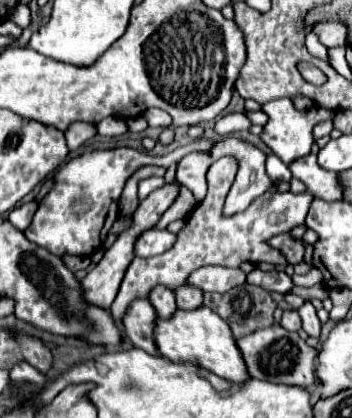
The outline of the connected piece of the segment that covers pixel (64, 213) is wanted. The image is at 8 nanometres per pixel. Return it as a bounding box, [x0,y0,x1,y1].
[24,148,182,256]

